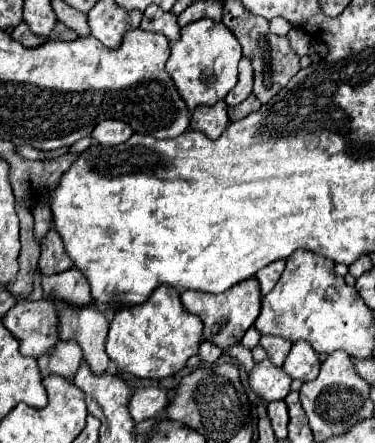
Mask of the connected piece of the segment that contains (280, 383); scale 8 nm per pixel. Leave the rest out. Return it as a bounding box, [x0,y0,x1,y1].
[249,358,291,402]

